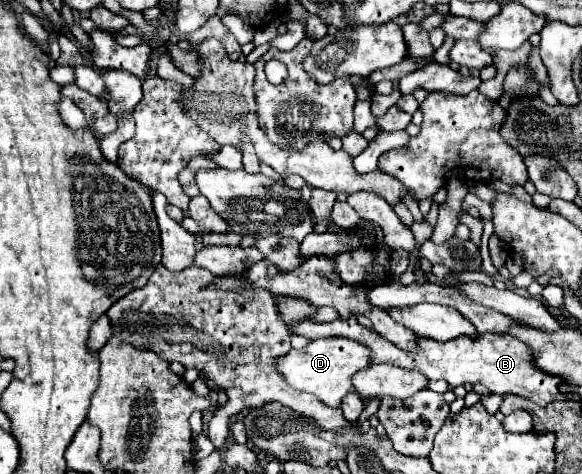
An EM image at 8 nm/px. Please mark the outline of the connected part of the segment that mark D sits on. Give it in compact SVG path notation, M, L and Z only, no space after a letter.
M344 337L314 339L304 349L290 349L290 353L276 359L276 369L290 387L294 387L296 391L312 393L324 405L334 409L340 409L342 397L348 391L352 391L352 381L350 381L352 373L364 369L364 365L370 365L370 351L364 345Z

